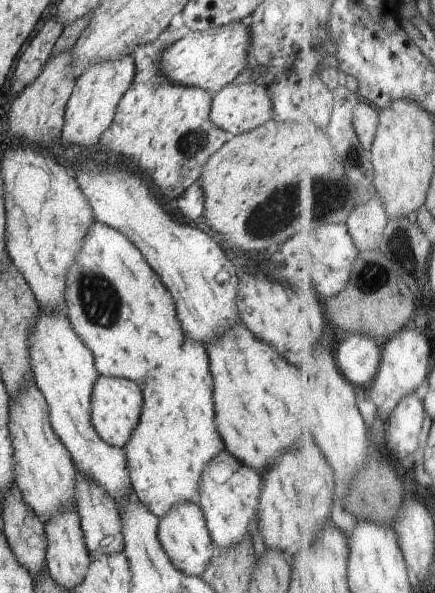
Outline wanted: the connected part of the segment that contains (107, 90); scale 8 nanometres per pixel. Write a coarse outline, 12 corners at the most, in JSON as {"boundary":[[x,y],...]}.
{"boundary":[[132,54],[75,80],[62,141],[91,147],[135,77]]}

